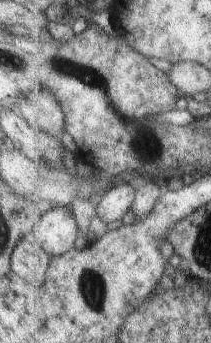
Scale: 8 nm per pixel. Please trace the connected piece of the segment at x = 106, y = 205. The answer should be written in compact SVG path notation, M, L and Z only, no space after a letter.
M123 183L114 187L102 200L99 200L100 219L106 224L119 221L120 219L123 220L123 217L131 209L134 210L137 197L137 189L133 185L129 185L129 183Z

